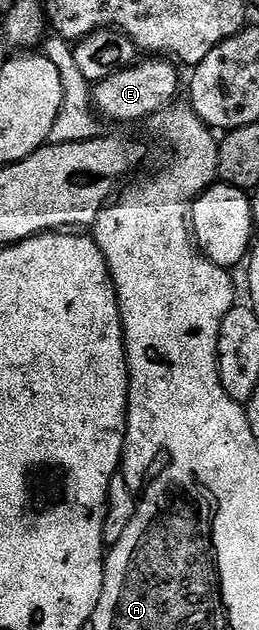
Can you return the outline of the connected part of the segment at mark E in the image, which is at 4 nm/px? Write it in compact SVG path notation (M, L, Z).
M145 56L136 64L115 72L115 76L107 76L107 80L96 83L91 90L91 106L102 119L109 122L141 122L152 119L153 115L161 113L174 101L177 94L177 85L181 78L177 75L178 67L164 56Z

